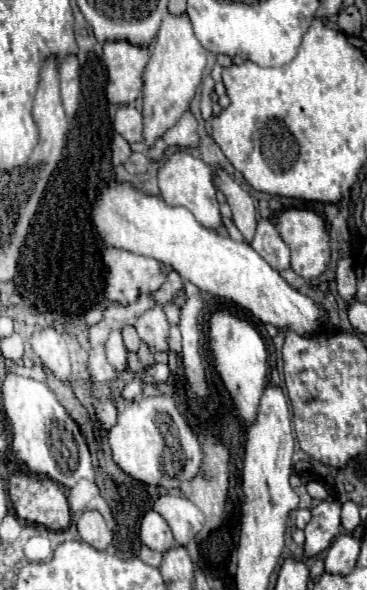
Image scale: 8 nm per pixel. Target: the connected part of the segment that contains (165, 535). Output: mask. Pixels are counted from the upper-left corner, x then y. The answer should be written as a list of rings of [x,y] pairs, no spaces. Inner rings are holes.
[[[148,510],[144,514],[144,518],[142,518],[142,524],[140,524],[140,540],[142,540],[142,544],[146,544],[148,548],[158,550],[158,552],[166,552],[168,548],[174,548],[176,546],[170,526],[154,510]]]

